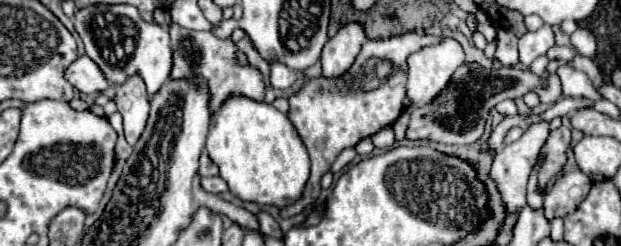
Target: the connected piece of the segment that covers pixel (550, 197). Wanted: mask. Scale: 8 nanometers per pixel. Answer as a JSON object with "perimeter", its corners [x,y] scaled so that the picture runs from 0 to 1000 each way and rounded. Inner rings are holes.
{"perimeter":[[[932,687],[907,703],[878,785],[881,890],[910,882],[913,866],[923,866],[932,817],[939,817],[939,776],[945,768],[952,768],[952,728]]]}

